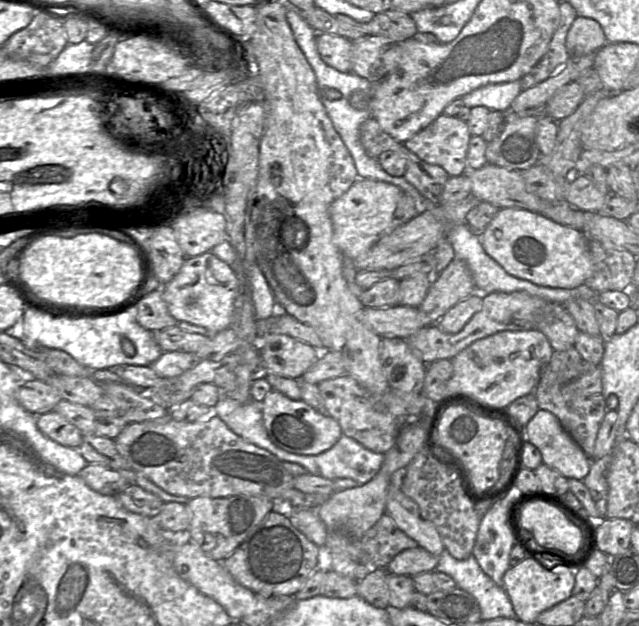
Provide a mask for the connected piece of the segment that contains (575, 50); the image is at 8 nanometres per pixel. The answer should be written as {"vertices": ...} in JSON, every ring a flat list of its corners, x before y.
{"vertices":[[577,16,566,36,566,48,570,58,594,54,606,43,601,26,591,18]]}

